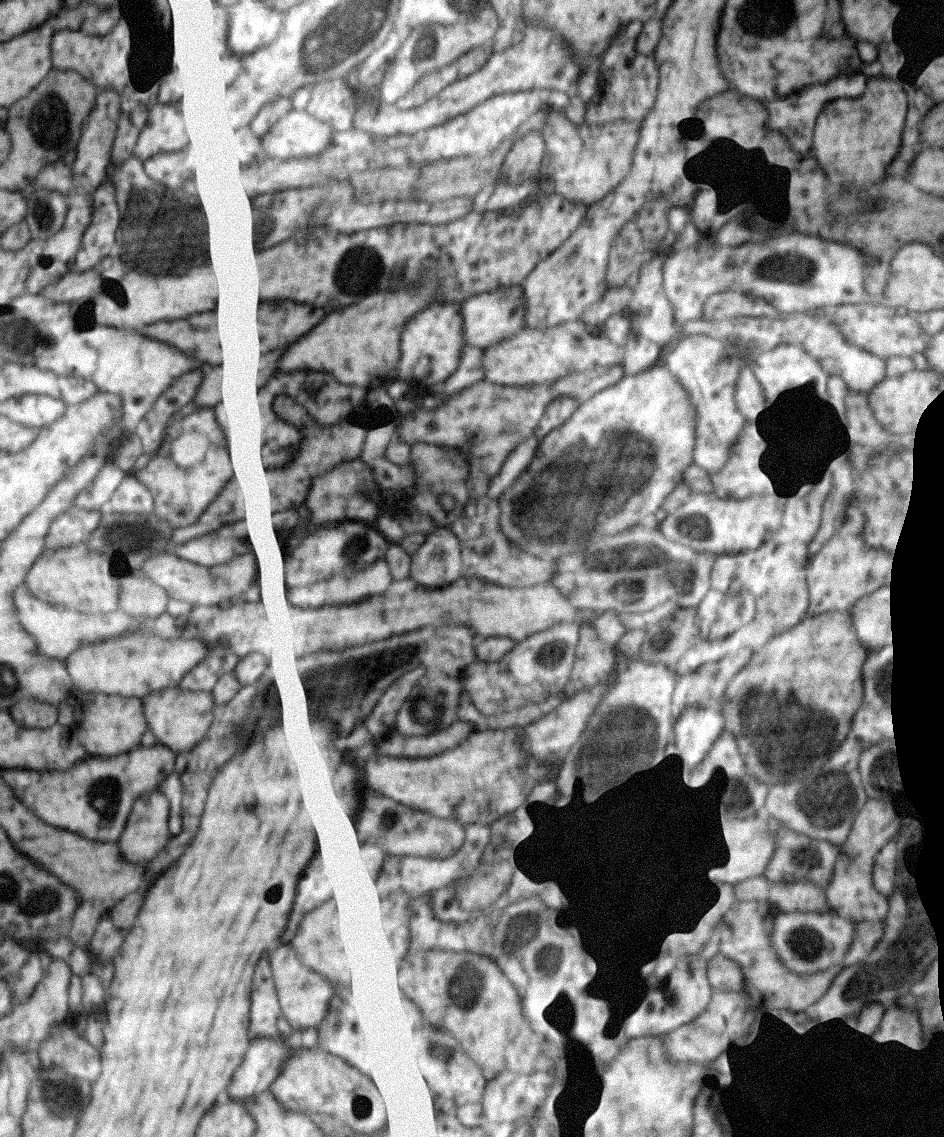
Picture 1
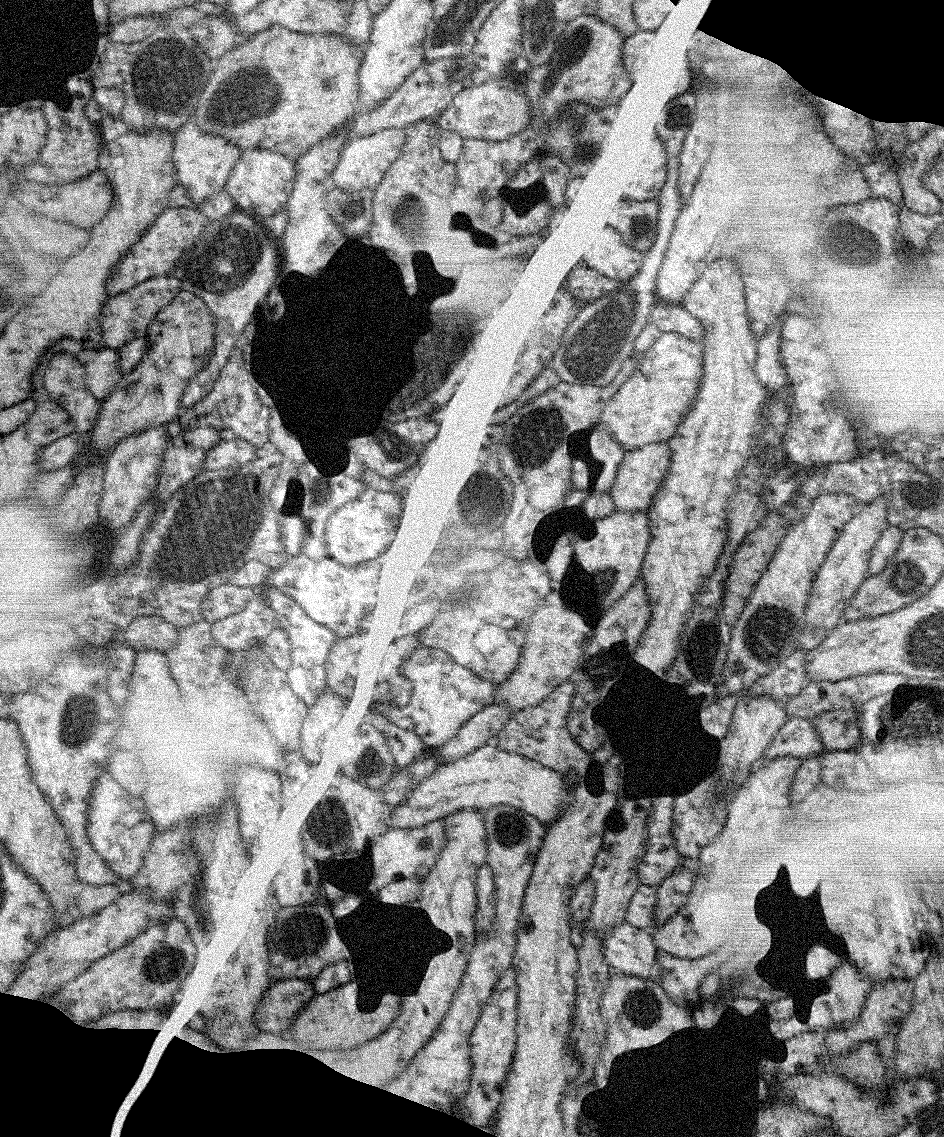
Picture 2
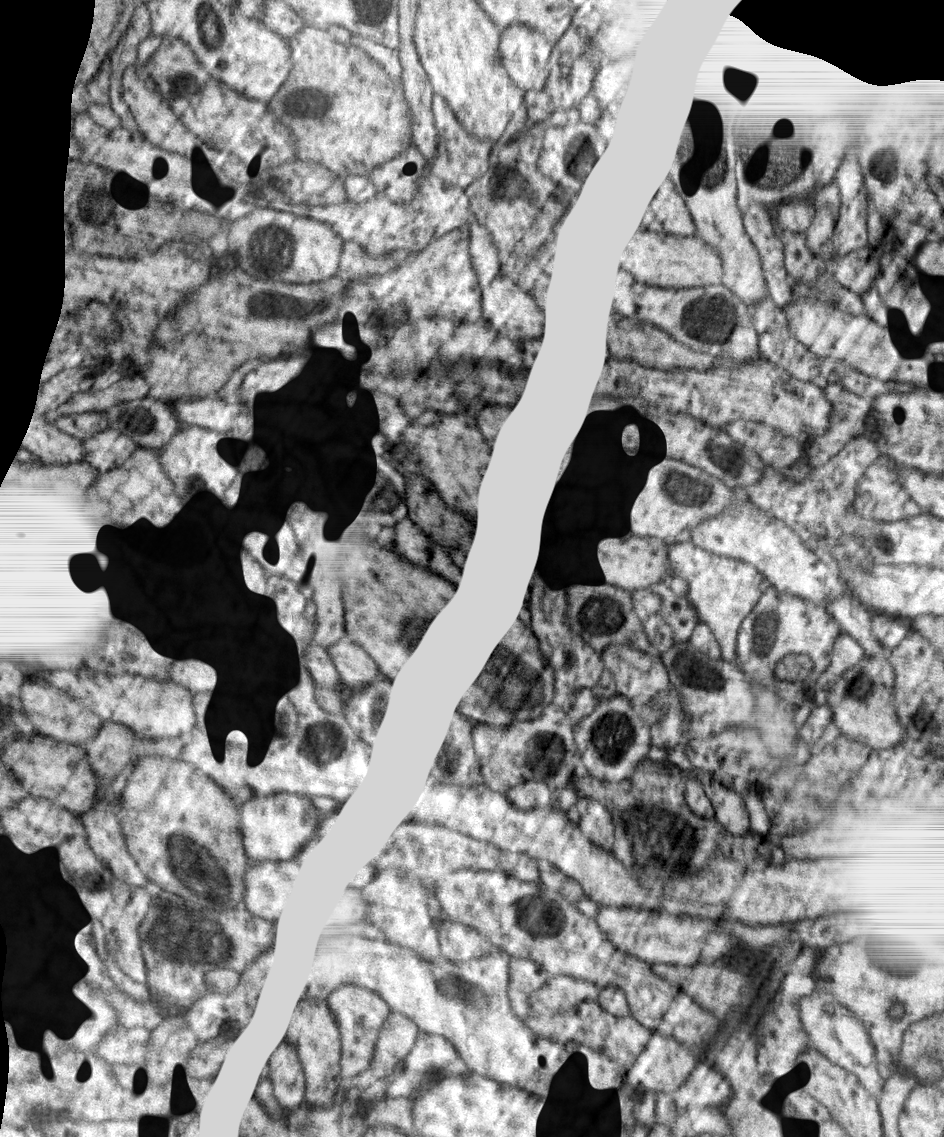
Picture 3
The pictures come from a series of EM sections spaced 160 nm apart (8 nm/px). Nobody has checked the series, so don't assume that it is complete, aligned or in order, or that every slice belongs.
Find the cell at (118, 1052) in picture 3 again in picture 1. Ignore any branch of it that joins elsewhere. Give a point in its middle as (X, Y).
(725, 976)

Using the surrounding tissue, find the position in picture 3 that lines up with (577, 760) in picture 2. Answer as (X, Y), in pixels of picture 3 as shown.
(840, 490)

